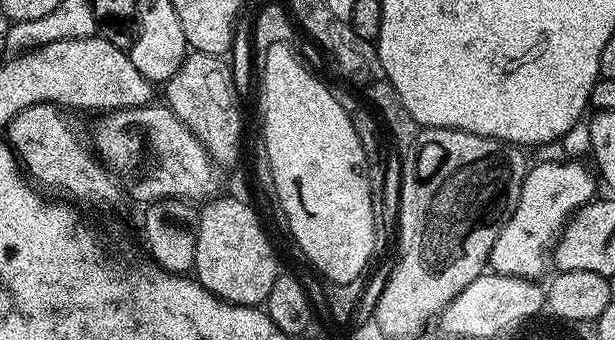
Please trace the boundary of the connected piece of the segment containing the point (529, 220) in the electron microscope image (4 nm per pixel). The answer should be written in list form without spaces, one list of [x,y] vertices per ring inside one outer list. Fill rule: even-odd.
[[[563,160],[564,162],[540,162],[529,169],[522,184],[522,196],[518,196],[518,204],[510,216],[510,220],[502,228],[498,240],[494,240],[494,248],[488,257],[488,266],[494,273],[502,276],[522,277],[540,280],[544,273],[550,270],[550,259],[556,248],[556,239],[568,225],[568,219],[581,210],[588,202],[597,197],[598,178],[583,165],[580,160]]]

